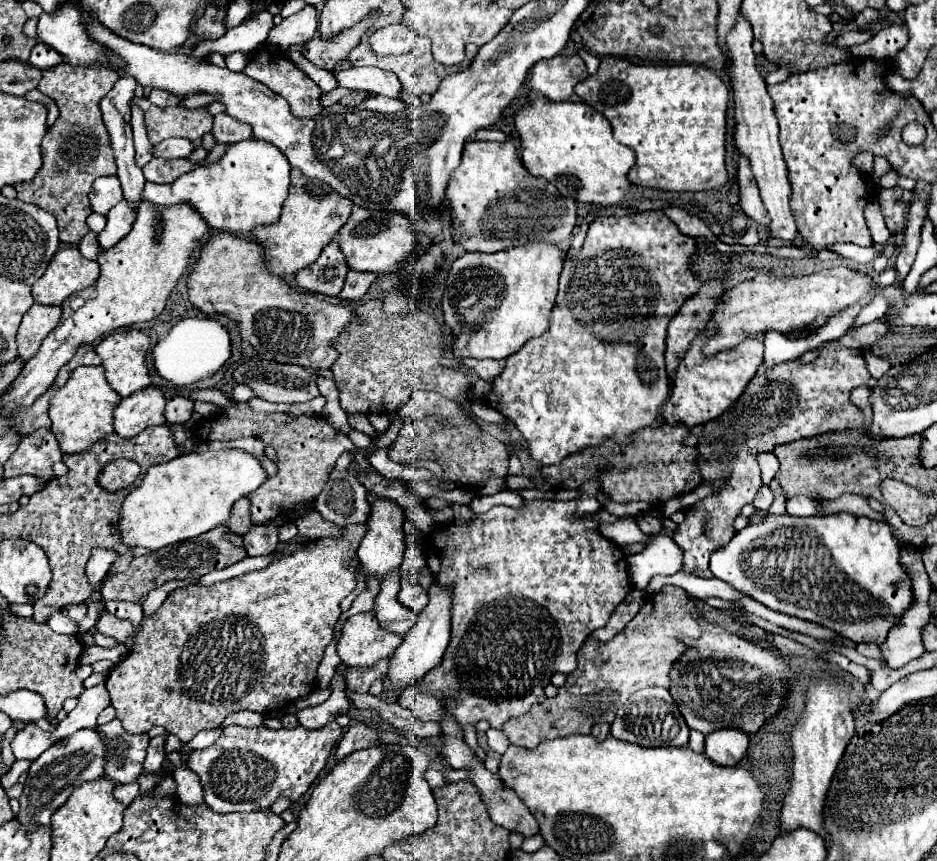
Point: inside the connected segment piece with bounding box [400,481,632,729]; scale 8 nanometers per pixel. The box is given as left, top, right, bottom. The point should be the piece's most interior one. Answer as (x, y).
(529, 586)

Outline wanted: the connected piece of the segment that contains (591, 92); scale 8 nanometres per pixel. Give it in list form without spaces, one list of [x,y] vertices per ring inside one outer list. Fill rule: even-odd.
[[[604,57],[598,71],[580,81],[574,93],[610,121],[618,143],[628,145],[636,153],[636,165],[628,173],[632,183],[664,191],[704,191],[728,183],[724,161],[728,87],[710,69],[700,65],[636,65],[626,59]]]

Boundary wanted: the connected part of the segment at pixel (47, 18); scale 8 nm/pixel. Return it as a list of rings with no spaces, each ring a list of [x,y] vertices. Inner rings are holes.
[[[70,3],[70,5],[64,5],[62,9],[58,9],[56,13],[48,15],[48,13],[42,13],[38,17],[38,37],[54,47],[56,51],[60,51],[66,61],[70,65],[90,65],[90,63],[102,63],[102,65],[110,65],[112,69],[118,69],[120,67],[120,59],[116,59],[110,51],[104,51],[98,43],[94,43],[88,35],[86,35],[86,27],[80,19],[80,9],[76,7],[76,3]]]

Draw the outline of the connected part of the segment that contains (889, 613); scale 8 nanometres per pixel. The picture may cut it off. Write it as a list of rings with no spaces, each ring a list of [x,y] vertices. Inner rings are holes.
[[[850,513],[824,517],[780,515],[768,517],[756,525],[748,525],[732,537],[728,547],[712,553],[710,571],[714,577],[730,583],[770,609],[830,627],[854,643],[870,641],[882,645],[884,639],[888,639],[888,633],[900,625],[904,613],[914,605],[912,577],[900,563],[900,547],[892,537],[890,527],[886,523]],[[820,543],[824,551],[828,551],[830,559],[820,559]]]

